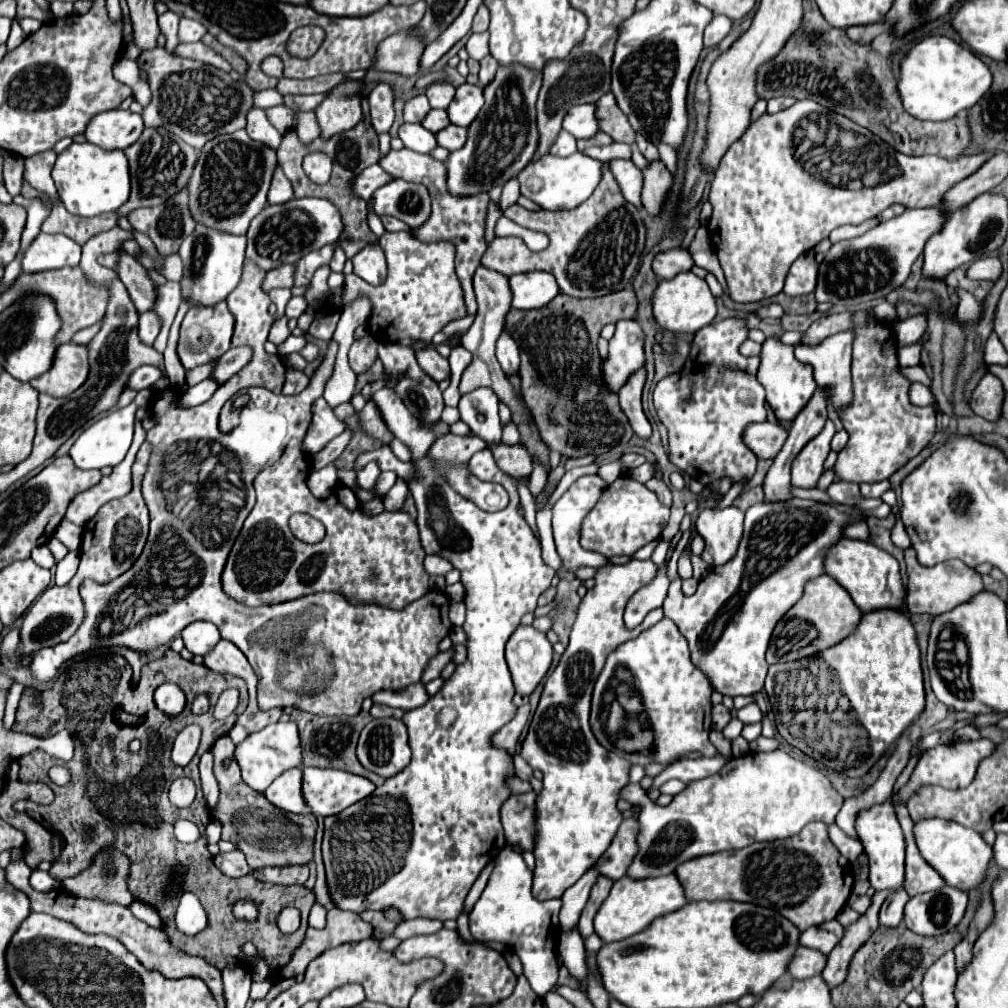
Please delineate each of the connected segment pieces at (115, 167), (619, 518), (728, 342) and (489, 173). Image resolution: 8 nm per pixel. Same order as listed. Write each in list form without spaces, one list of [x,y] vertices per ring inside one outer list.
[[[72,143],[64,149],[52,169],[52,179],[56,183],[58,195],[64,207],[72,215],[94,217],[106,211],[116,211],[130,195],[130,175],[128,159],[124,151],[104,151],[92,143]]]
[[[620,475],[612,485],[606,487],[596,507],[584,519],[580,545],[584,549],[598,551],[604,557],[634,555],[638,549],[660,537],[668,517],[670,509],[658,501],[656,493],[646,489],[646,485],[638,483],[630,475]]]
[[[724,319],[700,329],[694,335],[692,351],[688,363],[674,375],[662,379],[654,389],[654,407],[660,421],[668,429],[668,459],[680,471],[688,473],[692,479],[702,485],[710,485],[722,477],[728,477],[732,483],[750,481],[756,473],[756,455],[744,443],[742,435],[748,423],[766,421],[766,395],[764,387],[756,381],[758,357],[742,357],[738,347],[748,337],[746,323],[740,319]]]
[[[498,65],[494,79],[482,89],[484,109],[476,121],[468,125],[468,141],[464,149],[450,153],[446,161],[446,185],[454,197],[470,197],[488,193],[496,185],[504,185],[516,177],[532,159],[538,145],[536,99],[542,85],[542,73],[532,73],[524,65]]]

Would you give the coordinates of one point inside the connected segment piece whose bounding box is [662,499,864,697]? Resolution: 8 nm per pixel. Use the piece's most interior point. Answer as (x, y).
(728, 622)

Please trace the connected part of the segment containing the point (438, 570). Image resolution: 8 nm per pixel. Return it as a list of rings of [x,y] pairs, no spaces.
[[[428,555],[424,561],[424,567],[430,575],[446,575],[448,571],[452,571],[454,567],[450,565],[450,561],[438,557],[438,555]]]

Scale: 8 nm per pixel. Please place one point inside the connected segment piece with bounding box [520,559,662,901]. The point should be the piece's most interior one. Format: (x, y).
(576, 817)

